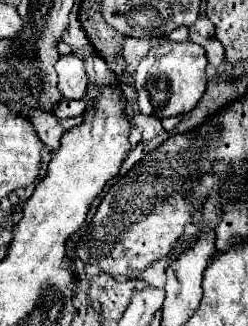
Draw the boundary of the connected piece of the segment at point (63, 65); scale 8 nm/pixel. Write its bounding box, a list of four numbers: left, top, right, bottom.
[55,54,87,100]

